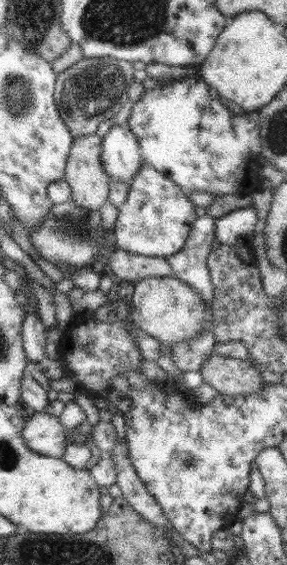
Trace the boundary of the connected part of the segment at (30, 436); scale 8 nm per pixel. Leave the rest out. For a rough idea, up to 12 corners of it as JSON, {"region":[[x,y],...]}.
{"region":[[34,412],[21,432],[25,446],[62,458],[67,429],[59,418]]}

